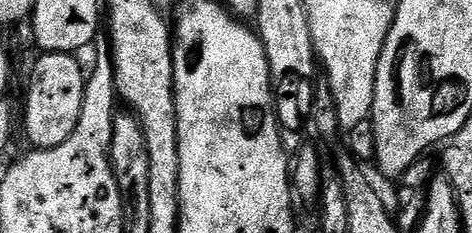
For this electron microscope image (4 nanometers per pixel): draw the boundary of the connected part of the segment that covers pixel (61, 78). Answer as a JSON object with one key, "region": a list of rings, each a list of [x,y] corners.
{"region":[[[76,54],[39,55],[41,58],[32,66],[32,75],[28,78],[28,95],[22,106],[22,128],[28,133],[28,146],[38,150],[58,148],[74,132],[82,112],[84,99],[85,67],[80,67]]]}

